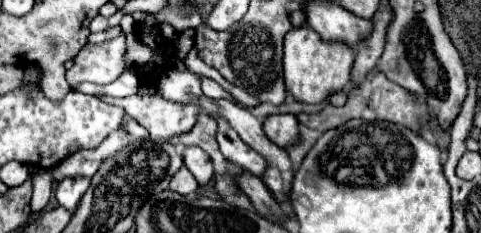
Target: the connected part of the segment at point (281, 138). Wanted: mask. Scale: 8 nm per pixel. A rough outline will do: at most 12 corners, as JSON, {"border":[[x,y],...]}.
{"border":[[274,114],[264,120],[266,136],[280,148],[298,142],[298,118]]}

